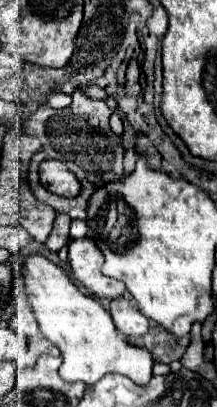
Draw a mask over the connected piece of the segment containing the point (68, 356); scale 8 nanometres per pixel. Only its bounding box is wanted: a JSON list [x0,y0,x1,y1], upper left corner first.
[22,256,154,386]

